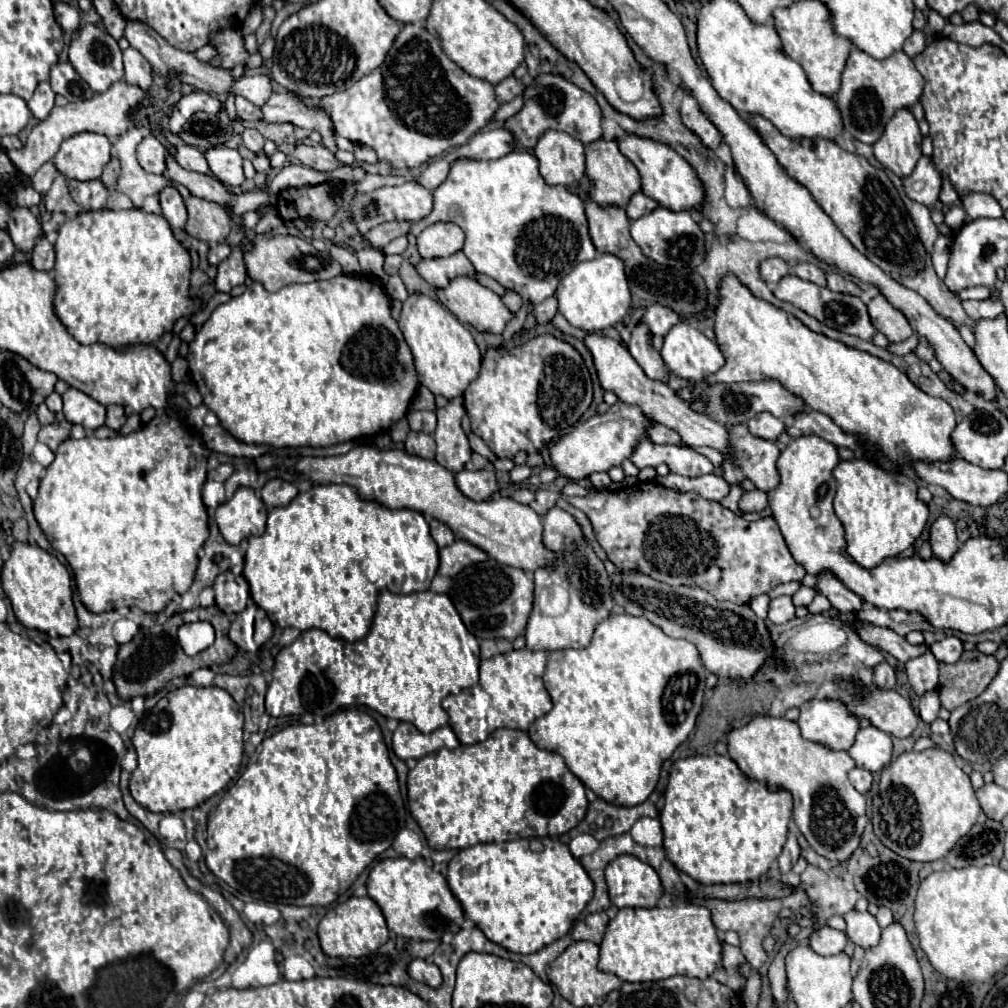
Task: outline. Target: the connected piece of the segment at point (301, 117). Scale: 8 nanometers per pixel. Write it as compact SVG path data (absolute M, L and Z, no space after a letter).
M275 92L261 110L263 110L263 120L265 122L279 122L279 124L291 122L291 124L301 126L301 128L317 130L323 138L321 140L323 146L327 146L327 150L331 150L333 154L337 152L331 118L321 108L301 102L291 92L285 92L285 94Z

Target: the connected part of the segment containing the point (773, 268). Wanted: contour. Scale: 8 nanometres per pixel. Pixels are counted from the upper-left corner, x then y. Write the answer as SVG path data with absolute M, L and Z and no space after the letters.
M769 258L761 264L761 278L769 284L775 284L779 282L783 276L789 274L789 266L785 260L781 258Z

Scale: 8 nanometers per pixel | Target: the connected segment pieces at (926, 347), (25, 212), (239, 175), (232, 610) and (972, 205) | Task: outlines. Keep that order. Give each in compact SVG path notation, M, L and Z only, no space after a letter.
M925 338L919 340L919 346L915 348L915 352L917 352L917 356L921 356L921 360L925 360L925 362L929 362L931 358L935 358L935 350L931 348L931 344L929 344Z
M11 206L9 208L7 232L13 238L15 246L21 250L31 250L33 244L43 234L39 220L33 216L33 212L29 208L23 208L23 206Z
M209 148L203 152L203 156L207 158L207 164L211 168L211 172L229 188L239 186L245 176L243 176L243 160L239 156L237 150L233 148Z
M223 572L217 576L215 584L215 604L225 612L225 614L237 614L245 610L245 604L249 600L249 584L243 576L235 576L233 572Z
M973 192L969 196L965 196L963 200L963 210L967 214L965 222L975 220L977 216L985 216L985 218L1001 218L1003 210L997 204L997 200L993 200L993 196L989 194L981 194L981 192Z

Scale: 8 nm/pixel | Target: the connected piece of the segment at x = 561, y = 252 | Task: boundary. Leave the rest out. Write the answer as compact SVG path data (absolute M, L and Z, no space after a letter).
M527 150L509 152L507 156L497 158L497 160L457 160L457 162L453 162L453 168L451 168L451 172L449 172L445 184L441 184L441 186L435 190L433 196L435 196L435 200L433 200L433 210L431 210L431 214L429 214L425 220L414 224L409 234L413 234L417 237L425 229L427 224L445 222L445 220L455 222L455 224L465 232L465 246L463 246L463 252L465 252L465 256L469 258L469 262L473 264L473 268L475 268L477 272L483 272L483 274L495 278L503 288L517 292L517 294L523 298L523 304L525 304L525 306L527 306L529 302L531 302L531 304L539 304L539 302L543 302L545 298L553 296L555 290L557 290L557 286L559 286L559 282L577 266L577 262L593 260L595 254L597 254L597 250L595 250L595 246L593 246L593 242L591 242L591 238L589 238L587 218L585 218L585 210L583 210L583 200L581 200L577 194L569 192L565 186L549 186L549 184L545 184L543 176L539 174L539 160L537 160L531 152L527 152Z

